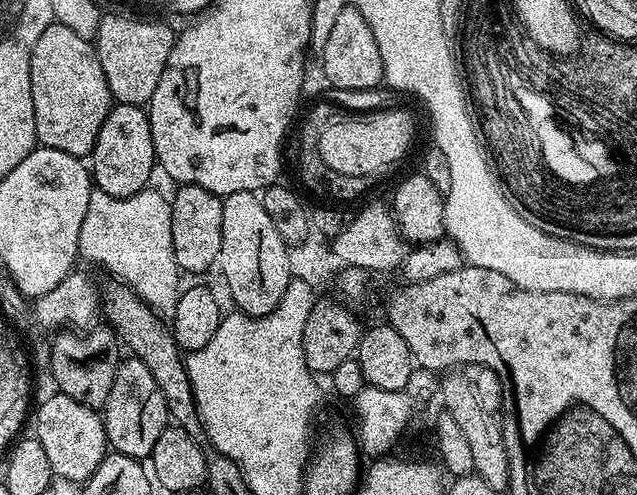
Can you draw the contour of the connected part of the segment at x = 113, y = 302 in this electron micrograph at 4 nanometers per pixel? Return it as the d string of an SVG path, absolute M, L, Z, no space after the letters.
M110 281L104 287L104 315L108 318L109 326L113 327L119 340L131 347L133 358L144 361L148 369L152 369L152 377L156 377L156 385L160 385L160 393L164 393L166 408L170 411L170 419L177 426L183 427L187 433L198 437L203 434L202 421L192 385L188 381L183 352L180 350L171 330L166 327L154 308L149 307L132 288L121 281Z

